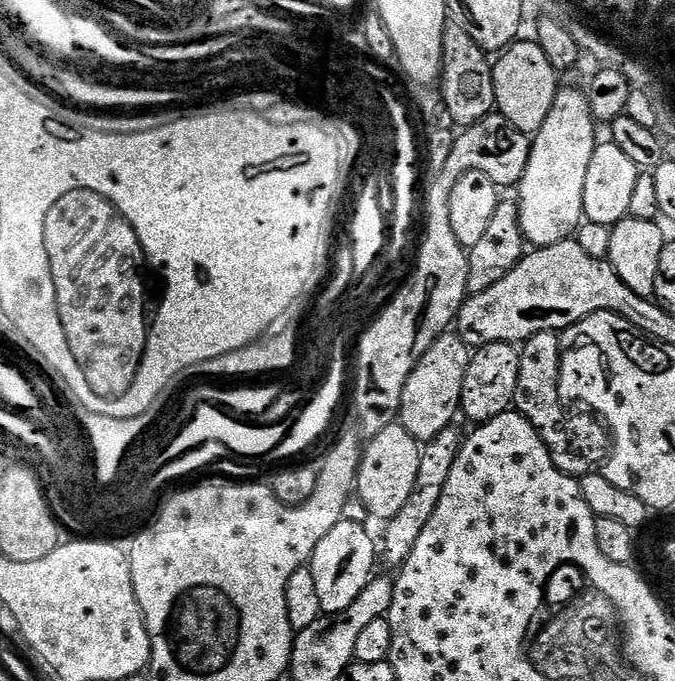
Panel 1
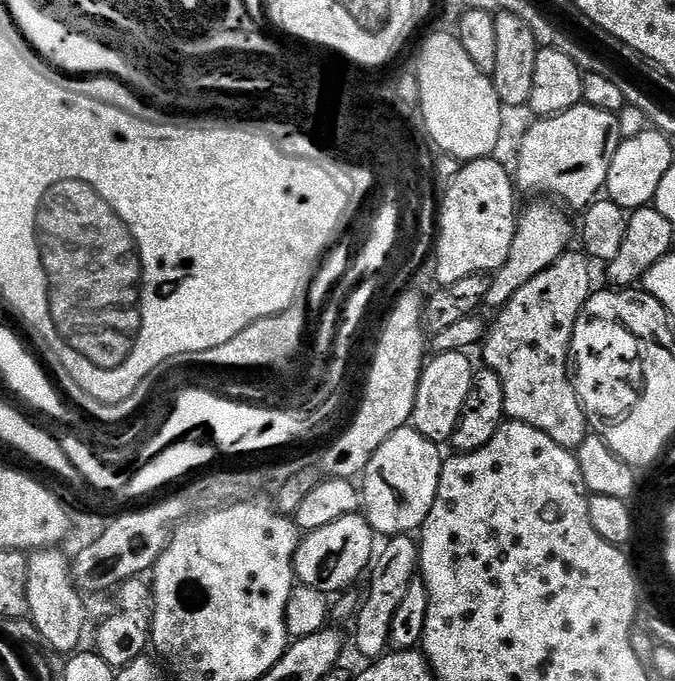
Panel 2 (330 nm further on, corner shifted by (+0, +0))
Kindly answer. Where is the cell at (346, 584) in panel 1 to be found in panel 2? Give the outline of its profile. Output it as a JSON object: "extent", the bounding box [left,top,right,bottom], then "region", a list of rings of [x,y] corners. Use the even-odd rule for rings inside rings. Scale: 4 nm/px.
{"extent":[294,514,373,594],"region":[[[360,514],[338,518],[338,522],[330,522],[330,526],[322,526],[307,533],[296,547],[294,567],[297,581],[314,590],[322,590],[325,594],[333,594],[332,592],[350,587],[363,572],[365,575],[369,571],[373,563],[372,539],[373,530],[367,519]]]}

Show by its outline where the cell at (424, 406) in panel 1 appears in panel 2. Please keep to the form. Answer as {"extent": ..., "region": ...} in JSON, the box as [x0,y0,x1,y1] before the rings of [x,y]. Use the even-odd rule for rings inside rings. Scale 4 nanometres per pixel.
{"extent":[410,352,477,442],"region":[[[437,352],[425,363],[424,369],[418,378],[418,394],[414,394],[414,410],[410,427],[418,430],[428,440],[437,442],[451,441],[454,430],[462,418],[462,406],[470,394],[470,382],[474,382],[477,369],[472,365],[471,355],[468,352]]]}

